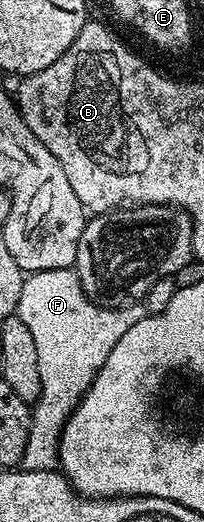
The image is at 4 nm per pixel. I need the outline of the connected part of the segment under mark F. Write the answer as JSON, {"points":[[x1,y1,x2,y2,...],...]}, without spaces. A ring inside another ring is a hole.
{"points":[[75,269,38,270,29,273,22,284,22,296,16,305,16,314,30,328,30,336,34,336,34,344,38,348,38,372,42,376,42,392,40,398,31,407,32,427,26,444,26,452,22,456,20,466,25,470,56,470,60,461,60,435,68,422,68,417,75,412,84,399,84,394,92,386,100,369,106,364,110,352,114,352,114,344,138,324,138,320,148,317,148,307,144,304,135,306,119,306,112,310,109,306,96,306,84,295]]}

